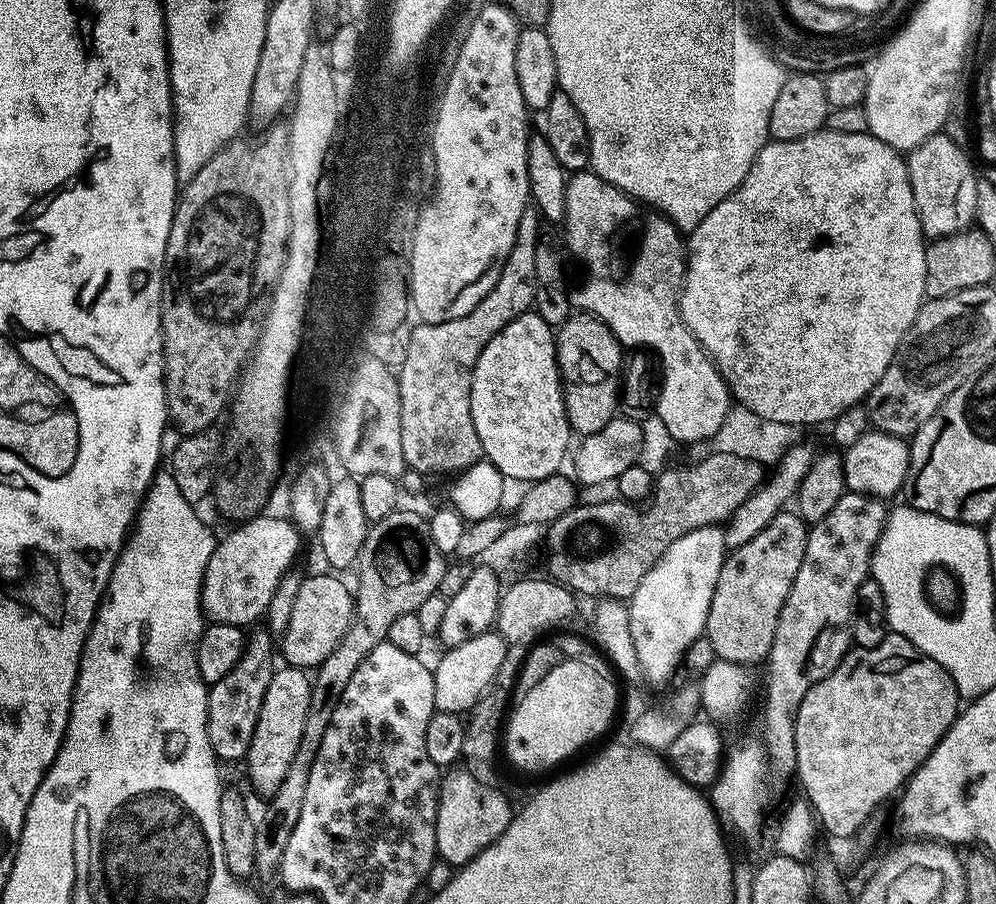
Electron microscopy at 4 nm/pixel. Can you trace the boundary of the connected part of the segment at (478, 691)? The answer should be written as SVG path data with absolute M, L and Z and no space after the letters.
M489 630L470 638L470 642L462 642L458 646L447 649L437 664L434 664L434 702L438 712L471 713L472 707L480 701L484 691L492 685L494 674L498 674L498 666L502 666L502 658L506 658L508 645L495 631Z

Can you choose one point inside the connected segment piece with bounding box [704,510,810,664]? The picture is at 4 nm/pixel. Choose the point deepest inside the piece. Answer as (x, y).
(752, 586)

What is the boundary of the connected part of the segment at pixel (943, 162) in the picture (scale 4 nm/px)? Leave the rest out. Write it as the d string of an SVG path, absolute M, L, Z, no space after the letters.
M937 134L926 138L907 153L910 186L914 190L916 213L920 216L920 226L925 237L939 238L953 230L963 229L976 215L978 173L972 169L964 151L950 137Z

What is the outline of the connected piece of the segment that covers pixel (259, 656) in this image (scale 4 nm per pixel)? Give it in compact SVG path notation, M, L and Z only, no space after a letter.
M253 627L253 632L247 633L244 653L242 658L238 658L238 666L234 666L234 670L230 670L222 682L208 689L208 741L212 753L221 761L243 761L247 757L254 726L258 726L262 698L266 698L266 690L270 690L270 678L274 671L274 636L267 627L258 627Z

